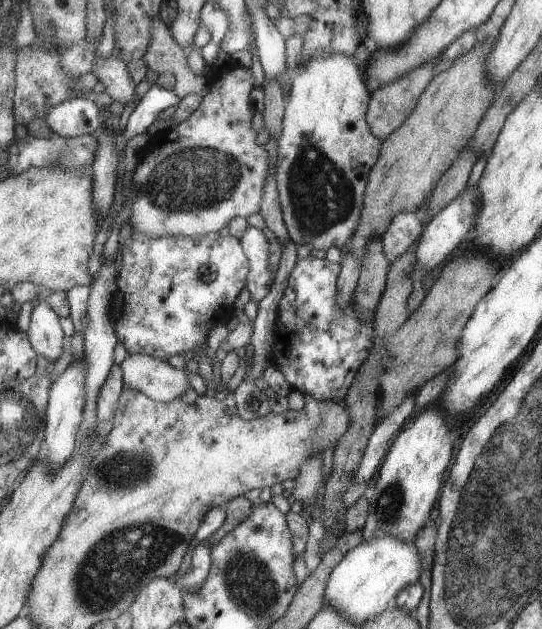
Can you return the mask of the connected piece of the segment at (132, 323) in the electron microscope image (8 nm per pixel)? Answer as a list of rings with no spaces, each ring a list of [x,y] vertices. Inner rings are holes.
[[[133,233],[132,241],[122,250],[122,269],[117,277],[116,291],[111,301],[111,322],[117,335],[117,340],[126,347],[128,353],[142,354],[158,357],[167,361],[172,355],[182,355],[186,351],[194,351],[196,347],[207,343],[206,337],[208,333],[217,325],[228,324],[232,313],[234,313],[234,299],[238,297],[238,293],[247,287],[246,275],[249,275],[250,265],[249,257],[242,253],[242,245],[240,241],[236,241],[234,236],[228,235],[222,237],[219,233],[208,234],[201,237],[184,237],[183,235],[166,236],[158,239],[150,239],[148,235],[140,235]]]

